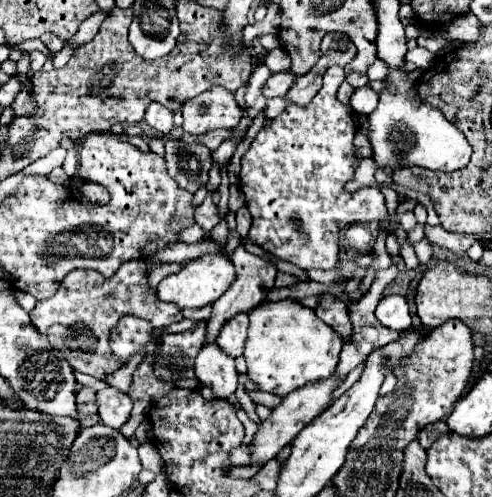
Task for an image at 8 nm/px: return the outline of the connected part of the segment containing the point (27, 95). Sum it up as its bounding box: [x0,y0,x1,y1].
[11,88,35,116]

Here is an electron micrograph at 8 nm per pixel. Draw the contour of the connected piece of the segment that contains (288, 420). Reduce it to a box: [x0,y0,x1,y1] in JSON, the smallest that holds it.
[247,374,339,466]

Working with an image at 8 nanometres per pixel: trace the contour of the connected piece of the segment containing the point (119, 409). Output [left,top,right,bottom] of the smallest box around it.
[97,386,133,430]

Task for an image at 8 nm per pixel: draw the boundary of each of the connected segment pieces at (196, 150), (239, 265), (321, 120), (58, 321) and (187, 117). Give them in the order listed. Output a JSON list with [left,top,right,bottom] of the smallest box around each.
[[165,138,211,194],[205,246,277,344],[239,66,387,268],[29,260,183,380],[181,86,243,136]]

